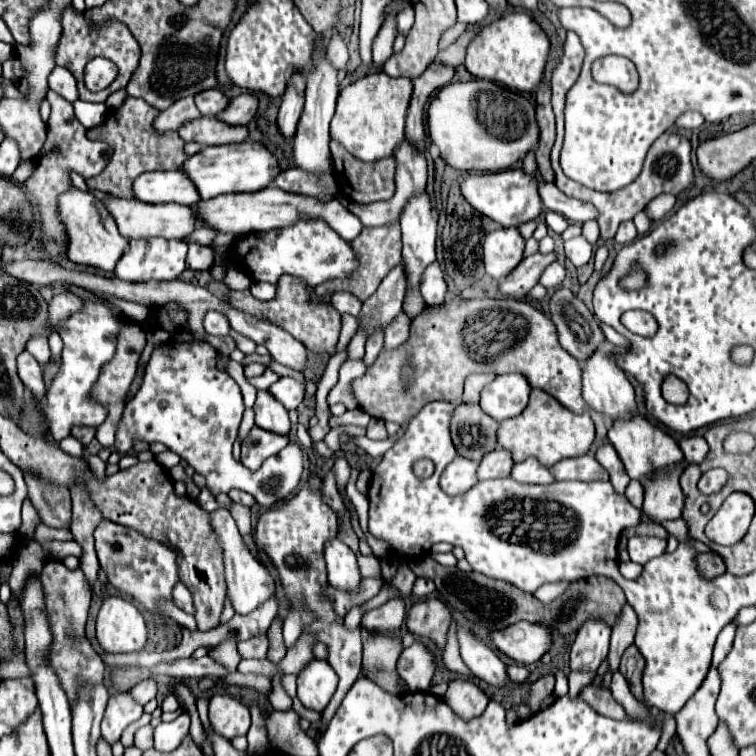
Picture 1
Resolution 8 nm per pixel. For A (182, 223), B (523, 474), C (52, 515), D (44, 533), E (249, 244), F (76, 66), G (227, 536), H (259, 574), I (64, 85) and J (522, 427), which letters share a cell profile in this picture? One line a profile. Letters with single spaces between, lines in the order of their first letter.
A
B
C
D
E
F
G H
I
J

